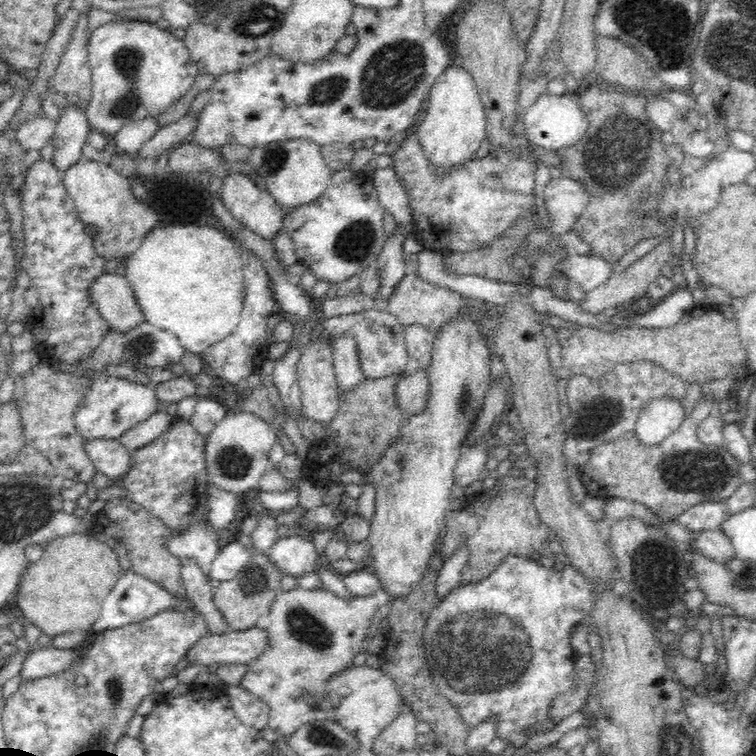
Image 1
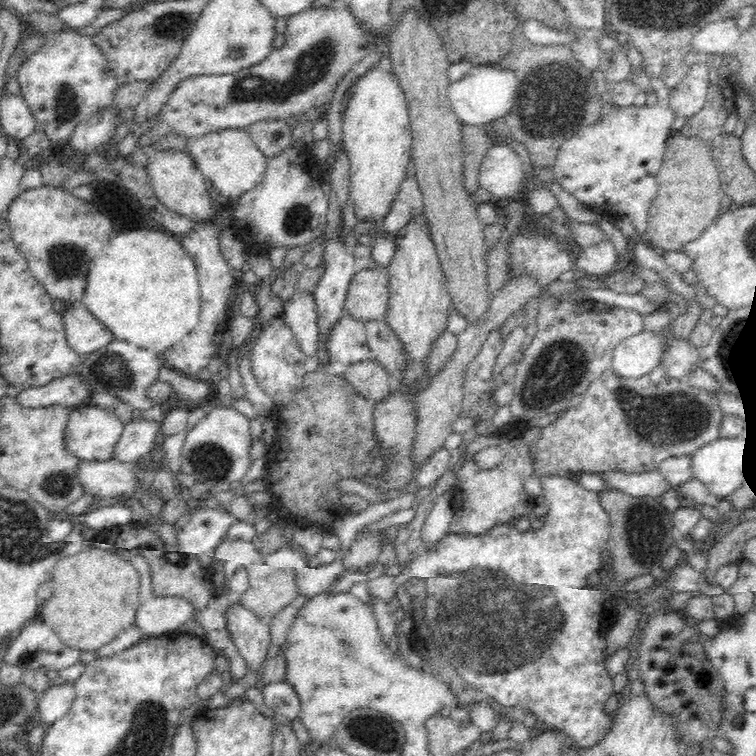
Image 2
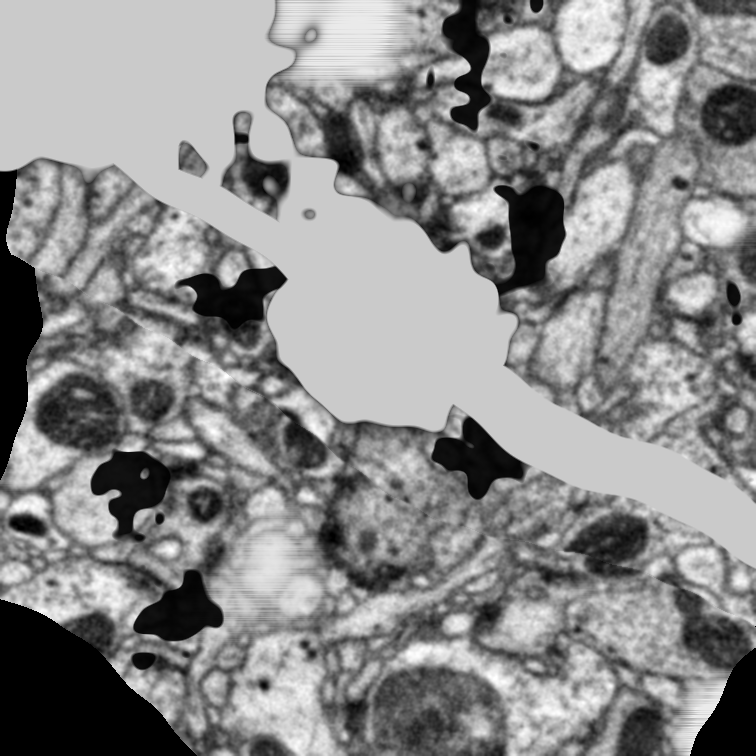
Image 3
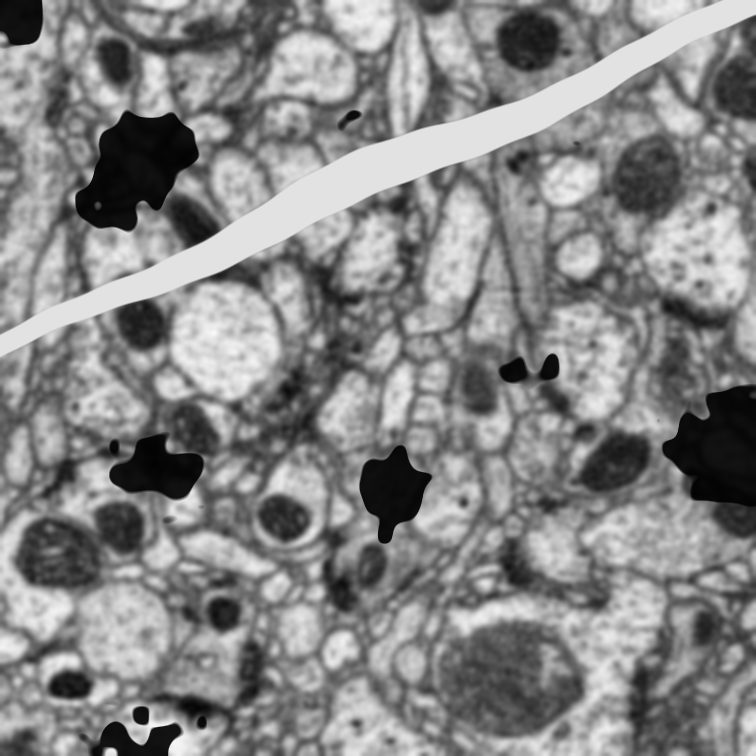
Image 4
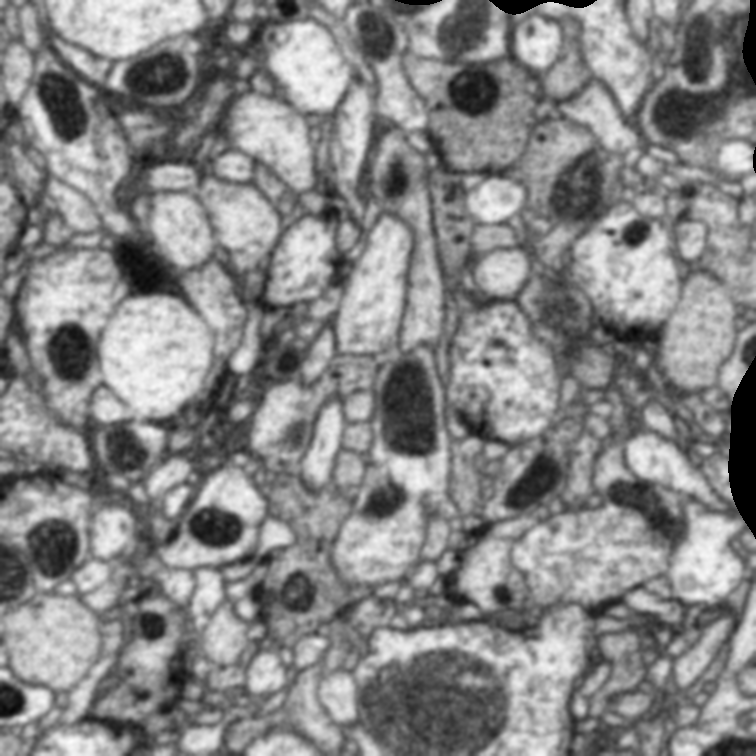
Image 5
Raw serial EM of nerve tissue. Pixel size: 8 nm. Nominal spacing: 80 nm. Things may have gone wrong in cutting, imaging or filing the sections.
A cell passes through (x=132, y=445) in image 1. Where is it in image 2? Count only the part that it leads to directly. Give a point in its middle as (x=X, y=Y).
(x=138, y=437)

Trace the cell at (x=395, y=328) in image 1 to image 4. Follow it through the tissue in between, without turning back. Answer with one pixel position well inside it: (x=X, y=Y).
(x=429, y=410)

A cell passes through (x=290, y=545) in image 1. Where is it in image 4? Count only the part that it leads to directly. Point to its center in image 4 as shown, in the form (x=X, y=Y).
(x=341, y=647)

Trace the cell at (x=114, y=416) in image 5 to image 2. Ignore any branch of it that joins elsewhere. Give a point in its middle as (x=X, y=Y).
(x=85, y=335)

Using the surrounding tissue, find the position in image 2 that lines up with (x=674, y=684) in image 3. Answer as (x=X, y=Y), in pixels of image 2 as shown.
(x=652, y=474)

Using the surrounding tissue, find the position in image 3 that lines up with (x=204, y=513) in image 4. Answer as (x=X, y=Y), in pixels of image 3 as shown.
(x=240, y=407)

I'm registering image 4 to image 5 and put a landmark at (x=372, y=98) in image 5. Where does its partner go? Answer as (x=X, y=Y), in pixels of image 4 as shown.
(x=424, y=44)

